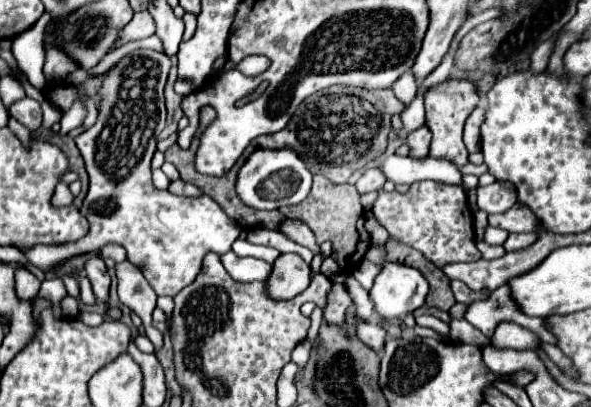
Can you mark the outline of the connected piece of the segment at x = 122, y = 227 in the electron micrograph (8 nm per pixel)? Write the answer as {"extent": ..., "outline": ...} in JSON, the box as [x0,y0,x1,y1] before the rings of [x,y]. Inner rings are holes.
{"extent":[23,49,241,297],"outline":[[[135,49],[133,53],[125,55],[119,63],[115,63],[107,73],[103,73],[105,79],[103,79],[101,87],[99,87],[97,93],[95,93],[97,109],[99,109],[97,121],[95,121],[93,127],[89,127],[87,131],[83,131],[81,135],[75,137],[75,145],[77,145],[77,149],[79,149],[79,153],[81,153],[81,157],[83,157],[83,161],[85,161],[85,169],[87,169],[87,173],[89,173],[89,191],[87,191],[87,195],[85,195],[85,199],[83,199],[83,205],[81,205],[81,215],[85,215],[85,219],[89,219],[89,235],[85,235],[85,237],[81,237],[81,239],[77,239],[77,241],[73,241],[73,243],[35,245],[33,249],[23,251],[23,255],[27,257],[27,261],[29,261],[31,265],[35,265],[35,267],[39,267],[39,269],[43,269],[43,271],[49,271],[55,263],[65,261],[67,257],[73,257],[73,255],[79,255],[79,253],[91,253],[91,251],[95,253],[103,243],[115,241],[115,243],[119,243],[119,245],[125,247],[127,259],[129,259],[135,267],[139,267],[139,269],[143,271],[145,279],[149,281],[149,285],[155,289],[157,295],[171,295],[171,297],[175,297],[183,287],[187,287],[189,283],[193,283],[193,279],[197,277],[197,273],[199,273],[199,269],[201,269],[201,261],[203,261],[203,257],[205,257],[209,251],[213,251],[213,253],[227,253],[227,251],[231,249],[233,241],[235,241],[235,239],[239,237],[239,233],[241,233],[241,227],[237,227],[237,223],[233,223],[233,219],[229,219],[229,217],[223,213],[223,209],[221,209],[209,195],[199,195],[199,197],[173,195],[173,193],[169,193],[169,191],[159,191],[159,189],[155,189],[153,183],[151,183],[151,159],[153,159],[153,153],[155,153],[155,149],[157,149],[157,135],[159,135],[159,133],[163,131],[163,127],[165,127],[165,97],[163,97],[163,89],[165,89],[165,83],[167,83],[169,69],[171,69],[171,59],[169,59],[165,53],[149,51],[149,49]]]}

